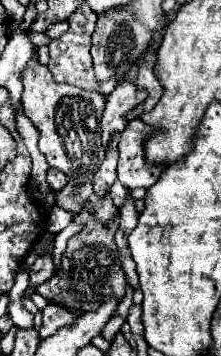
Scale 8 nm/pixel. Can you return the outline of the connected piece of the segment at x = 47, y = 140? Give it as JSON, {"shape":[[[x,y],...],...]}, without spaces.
{"shape":[[[36,60],[28,62],[22,82],[24,112],[40,130],[40,152],[46,156],[50,166],[58,168],[68,178],[68,184],[56,192],[56,206],[76,216],[82,212],[90,194],[94,192],[94,172],[104,160],[106,150],[100,142],[100,116],[104,112],[106,96],[100,92],[82,92],[80,88],[58,84],[50,70]]]}

